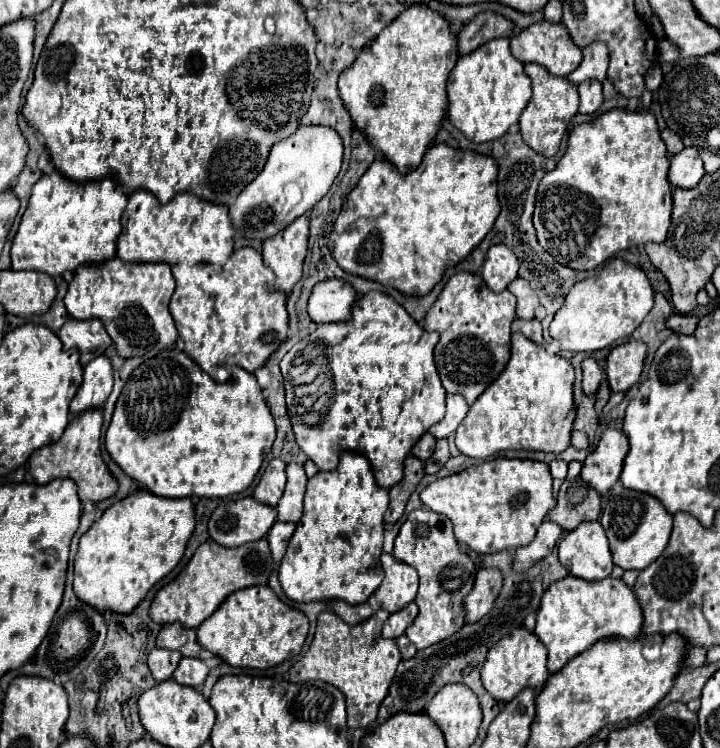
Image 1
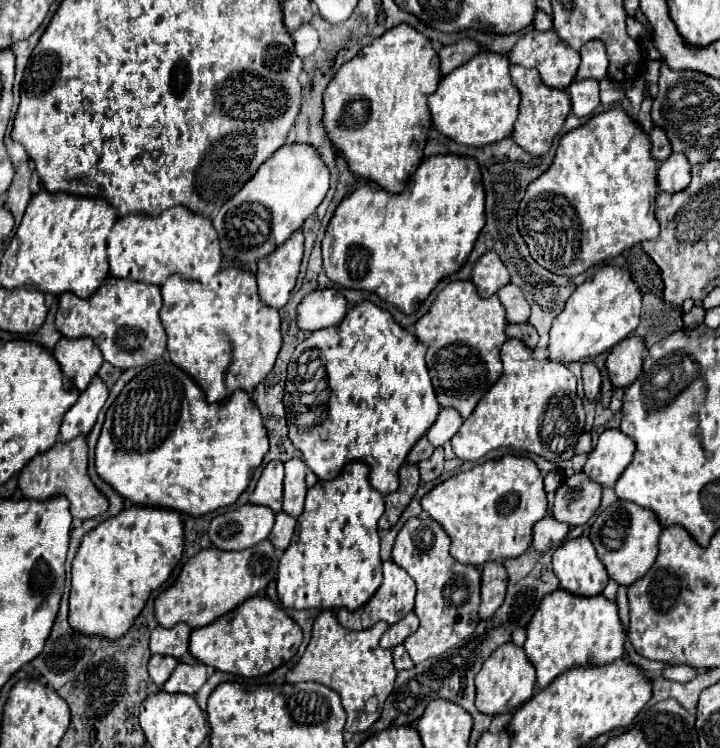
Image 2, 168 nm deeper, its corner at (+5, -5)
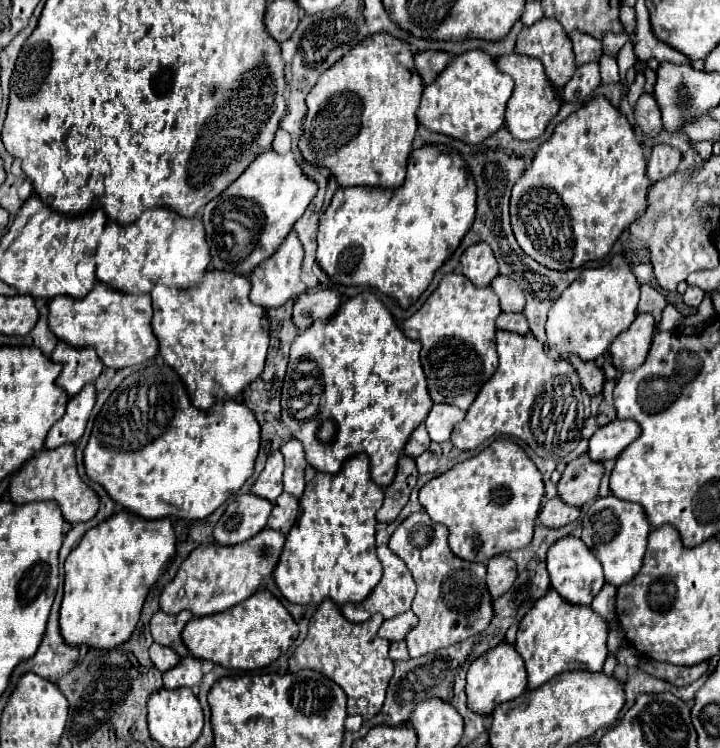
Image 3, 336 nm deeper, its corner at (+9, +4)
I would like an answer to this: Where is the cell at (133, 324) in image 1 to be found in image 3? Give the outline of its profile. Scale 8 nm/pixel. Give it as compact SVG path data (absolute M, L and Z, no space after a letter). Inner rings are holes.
M104 282L96 286L82 298L56 296L50 302L48 326L66 344L76 344L76 348L94 346L100 360L108 368L126 368L152 358L158 352L158 338L152 332L152 298L150 294L128 294L110 288Z

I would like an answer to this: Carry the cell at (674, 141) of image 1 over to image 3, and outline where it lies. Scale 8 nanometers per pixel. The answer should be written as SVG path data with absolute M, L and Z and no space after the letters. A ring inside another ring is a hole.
M642 94L640 96L640 100L638 100L636 108L634 108L634 114L636 114L638 128L644 132L646 138L660 136L660 132L664 130L664 126L662 126L658 104L656 104L656 100L654 100L652 94Z

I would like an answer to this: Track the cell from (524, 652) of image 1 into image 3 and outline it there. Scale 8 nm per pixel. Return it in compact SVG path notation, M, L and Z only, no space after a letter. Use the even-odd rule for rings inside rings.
M508 642L498 644L496 648L482 654L472 666L468 668L466 676L466 696L468 706L478 714L492 714L492 710L508 700L518 698L526 690L526 668L522 656L516 652L516 648Z

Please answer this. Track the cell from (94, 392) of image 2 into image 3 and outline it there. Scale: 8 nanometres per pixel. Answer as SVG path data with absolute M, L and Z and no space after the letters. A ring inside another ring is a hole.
M86 384L76 396L70 398L66 414L50 428L46 436L46 448L58 448L66 442L78 442L84 434L88 416L96 402L96 388L94 384Z

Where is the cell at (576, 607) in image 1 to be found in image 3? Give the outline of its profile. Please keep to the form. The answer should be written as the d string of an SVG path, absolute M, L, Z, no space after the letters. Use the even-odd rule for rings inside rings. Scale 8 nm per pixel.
M550 588L522 618L514 646L526 662L528 688L534 690L564 670L600 672L608 656L606 640L608 624L592 610L592 606L570 604L554 588Z

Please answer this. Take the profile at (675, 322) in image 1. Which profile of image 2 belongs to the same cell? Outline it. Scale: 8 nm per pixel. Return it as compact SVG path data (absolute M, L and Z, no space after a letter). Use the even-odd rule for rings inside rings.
M692 307L686 315L684 315L684 327L686 329L694 329L698 323L704 321L704 309L702 307Z

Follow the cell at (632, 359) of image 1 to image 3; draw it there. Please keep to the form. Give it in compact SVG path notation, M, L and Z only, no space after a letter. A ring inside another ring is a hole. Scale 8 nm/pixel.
M638 314L632 322L632 328L624 330L612 344L610 344L610 356L612 364L618 372L630 372L636 370L636 366L642 364L644 356L648 354L652 334L654 334L656 322L648 314Z

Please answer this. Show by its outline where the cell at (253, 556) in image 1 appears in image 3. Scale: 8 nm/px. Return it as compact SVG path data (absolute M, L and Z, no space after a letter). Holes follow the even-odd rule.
M264 528L250 540L234 546L222 544L200 544L190 552L190 556L182 562L174 580L170 580L160 594L160 610L168 614L178 614L182 610L190 610L194 616L208 616L220 610L228 610L238 602L252 596L262 580L272 574L278 556L282 552L286 536Z

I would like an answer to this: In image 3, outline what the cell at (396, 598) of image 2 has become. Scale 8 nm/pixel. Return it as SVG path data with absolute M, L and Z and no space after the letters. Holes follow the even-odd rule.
M378 546L378 560L384 566L384 574L382 574L382 580L378 582L378 586L370 592L370 596L360 604L344 604L344 606L340 606L344 618L350 620L350 622L364 622L376 612L382 614L384 618L394 618L394 616L410 610L410 604L412 604L414 594L416 594L416 584L414 584L414 578L410 574L410 570L406 568L406 564L388 546Z

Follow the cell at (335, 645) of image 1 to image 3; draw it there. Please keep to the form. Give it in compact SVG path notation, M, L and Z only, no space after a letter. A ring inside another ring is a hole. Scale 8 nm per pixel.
M324 600L314 616L310 618L310 628L306 640L296 648L296 652L288 660L290 672L298 672L304 668L318 670L326 678L334 680L350 698L348 700L348 714L356 714L354 700L356 698L366 698L368 700L368 712L366 718L372 718L374 714L380 712L384 704L384 694L386 686L392 678L394 662L388 656L388 646L390 642L384 638L378 638L378 628L384 622L380 614L372 616L366 622L354 624L344 620L340 608L332 600Z

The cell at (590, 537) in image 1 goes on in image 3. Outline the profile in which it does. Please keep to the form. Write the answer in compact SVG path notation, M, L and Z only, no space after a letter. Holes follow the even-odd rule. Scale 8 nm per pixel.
M566 536L566 538L556 540L548 550L546 562L548 562L548 574L550 574L552 588L558 590L560 596L572 604L590 604L594 594L598 594L606 582L600 560L596 560L590 548L576 536Z

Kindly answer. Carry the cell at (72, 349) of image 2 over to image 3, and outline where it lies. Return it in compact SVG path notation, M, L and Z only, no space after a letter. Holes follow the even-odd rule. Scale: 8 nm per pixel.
M58 342L50 358L62 364L58 384L68 392L68 396L78 394L84 384L94 382L104 368L104 364L100 364L100 358L92 346L76 348L76 346Z

